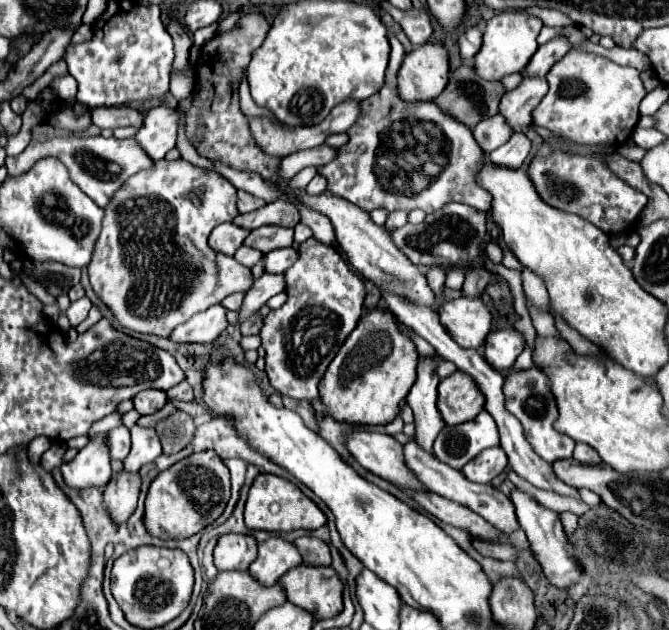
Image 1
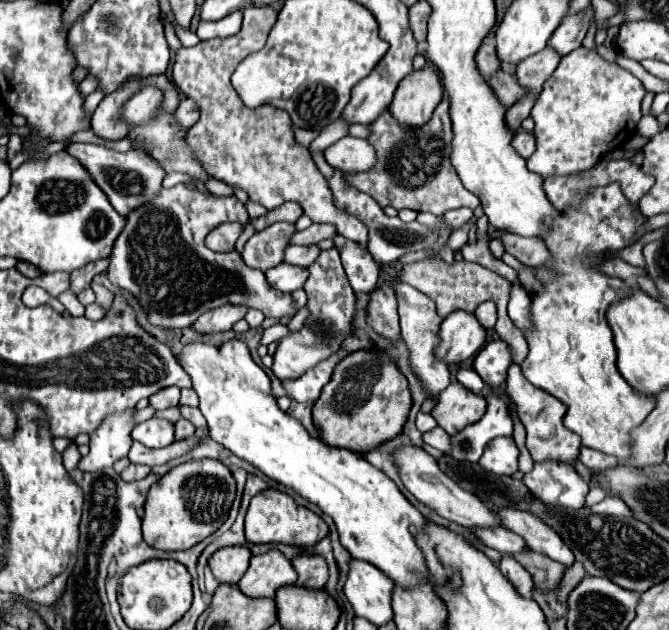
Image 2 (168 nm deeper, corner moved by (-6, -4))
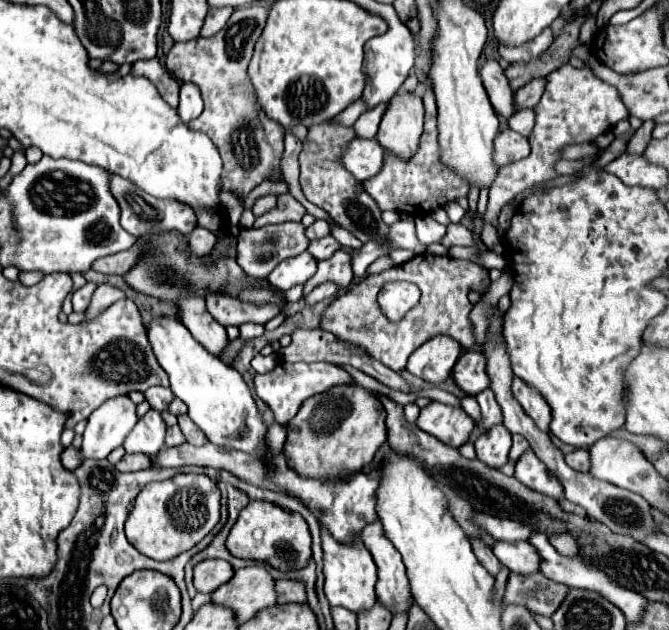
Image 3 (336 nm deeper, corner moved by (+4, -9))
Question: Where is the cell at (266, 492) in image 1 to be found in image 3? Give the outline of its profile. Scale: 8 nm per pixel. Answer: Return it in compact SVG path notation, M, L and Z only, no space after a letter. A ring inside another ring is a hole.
M250 501L238 515L234 527L230 529L226 547L234 557L240 559L256 559L266 561L274 569L280 571L298 571L312 557L312 539L308 531L308 523L300 513L284 511L278 505L268 501Z

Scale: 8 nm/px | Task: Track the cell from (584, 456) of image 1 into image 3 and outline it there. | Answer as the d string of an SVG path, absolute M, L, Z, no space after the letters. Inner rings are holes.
M574 449L564 459L576 471L590 471L590 453L588 453L588 449Z

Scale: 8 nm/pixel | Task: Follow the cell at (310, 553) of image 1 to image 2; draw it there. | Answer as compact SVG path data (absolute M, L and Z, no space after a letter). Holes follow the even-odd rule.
M296 556L292 560L292 566L298 574L298 580L296 584L304 586L304 588L324 588L326 580L328 580L328 566L324 562L322 556Z

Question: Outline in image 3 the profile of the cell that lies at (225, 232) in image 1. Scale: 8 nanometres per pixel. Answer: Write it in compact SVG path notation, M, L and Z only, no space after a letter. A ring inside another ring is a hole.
M196 227L196 229L188 235L188 245L190 245L190 249L192 249L194 253L202 255L202 257L204 257L204 255L210 255L210 253L214 251L216 243L218 243L218 237L216 237L212 231L204 229L204 227Z

